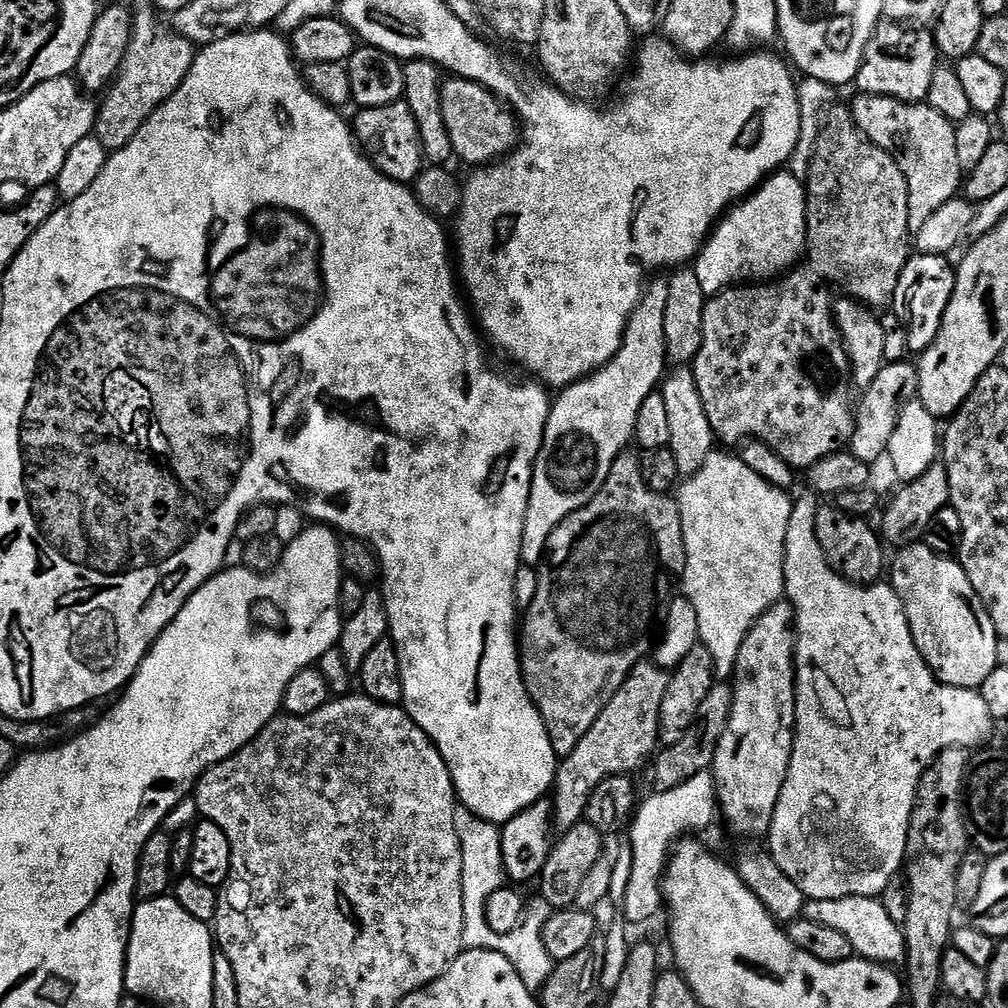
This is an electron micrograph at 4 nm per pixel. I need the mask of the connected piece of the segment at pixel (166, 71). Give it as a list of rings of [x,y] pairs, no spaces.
[[[152,24],[133,31],[120,71],[103,93],[104,101],[99,101],[94,134],[109,153],[117,152],[126,146],[126,142],[130,142],[130,138],[134,138],[134,134],[138,134],[140,127],[156,113],[158,106],[167,102],[178,86],[182,86],[186,74],[190,74],[194,66],[197,45],[191,44],[185,36],[179,36],[175,30],[167,31],[159,32]]]

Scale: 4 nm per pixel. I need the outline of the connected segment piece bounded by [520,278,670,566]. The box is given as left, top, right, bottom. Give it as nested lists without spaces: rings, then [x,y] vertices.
[[[652,278],[647,281],[644,295],[641,296],[638,306],[630,314],[628,325],[624,331],[622,338],[622,346],[618,350],[618,354],[614,354],[614,358],[609,364],[604,364],[597,372],[590,376],[584,377],[583,380],[576,381],[575,384],[569,384],[567,388],[559,393],[560,396],[551,401],[548,409],[548,421],[546,422],[546,430],[542,438],[542,450],[536,459],[536,465],[532,471],[532,485],[530,486],[530,502],[526,510],[526,522],[522,530],[522,550],[520,551],[520,559],[525,565],[536,566],[543,561],[544,554],[548,550],[548,539],[550,534],[554,534],[554,530],[566,518],[570,518],[570,514],[574,514],[574,510],[582,510],[582,506],[586,506],[594,498],[594,494],[598,494],[598,490],[602,490],[602,486],[606,482],[606,478],[610,474],[610,466],[614,466],[614,462],[620,453],[625,451],[633,443],[636,435],[636,423],[638,422],[638,409],[642,407],[642,402],[646,402],[646,398],[650,393],[657,391],[658,385],[661,383],[662,377],[666,372],[666,361],[668,355],[666,354],[666,302],[670,302],[670,286],[668,280],[656,280],[660,278]]]

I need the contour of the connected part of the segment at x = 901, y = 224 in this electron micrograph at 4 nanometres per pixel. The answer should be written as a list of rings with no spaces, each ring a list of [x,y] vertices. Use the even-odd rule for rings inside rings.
[[[836,102],[827,109],[820,125],[820,133],[814,142],[812,164],[808,168],[806,180],[808,183],[807,263],[833,289],[841,288],[844,291],[841,293],[845,297],[858,300],[873,310],[891,305],[898,290],[898,278],[910,259],[908,187],[906,178],[893,156],[886,150],[874,146],[874,142],[870,142],[870,138],[866,138],[862,130],[858,130],[852,117],[852,109],[847,103]]]

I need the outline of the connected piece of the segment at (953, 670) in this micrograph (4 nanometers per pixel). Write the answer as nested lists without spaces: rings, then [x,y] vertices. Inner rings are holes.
[[[923,542],[907,544],[905,548],[895,553],[896,557],[890,560],[890,583],[892,589],[898,594],[898,598],[904,607],[904,613],[910,626],[910,634],[914,638],[914,646],[918,646],[918,654],[928,664],[928,669],[936,675],[937,680],[943,684],[949,684],[955,688],[971,688],[978,690],[986,678],[998,667],[996,655],[1000,640],[996,634],[996,627],[964,567],[959,559],[951,556],[943,556]]]

